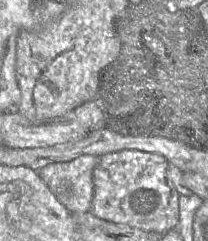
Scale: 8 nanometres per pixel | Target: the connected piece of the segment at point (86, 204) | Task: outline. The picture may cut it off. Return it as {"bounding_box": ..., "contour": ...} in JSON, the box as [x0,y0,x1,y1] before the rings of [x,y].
{"bounding_box":[38,155,99,213],"contour":[[[82,155],[68,162],[51,163],[38,175],[57,200],[71,213],[90,211],[93,198],[93,170],[99,157]]]}

